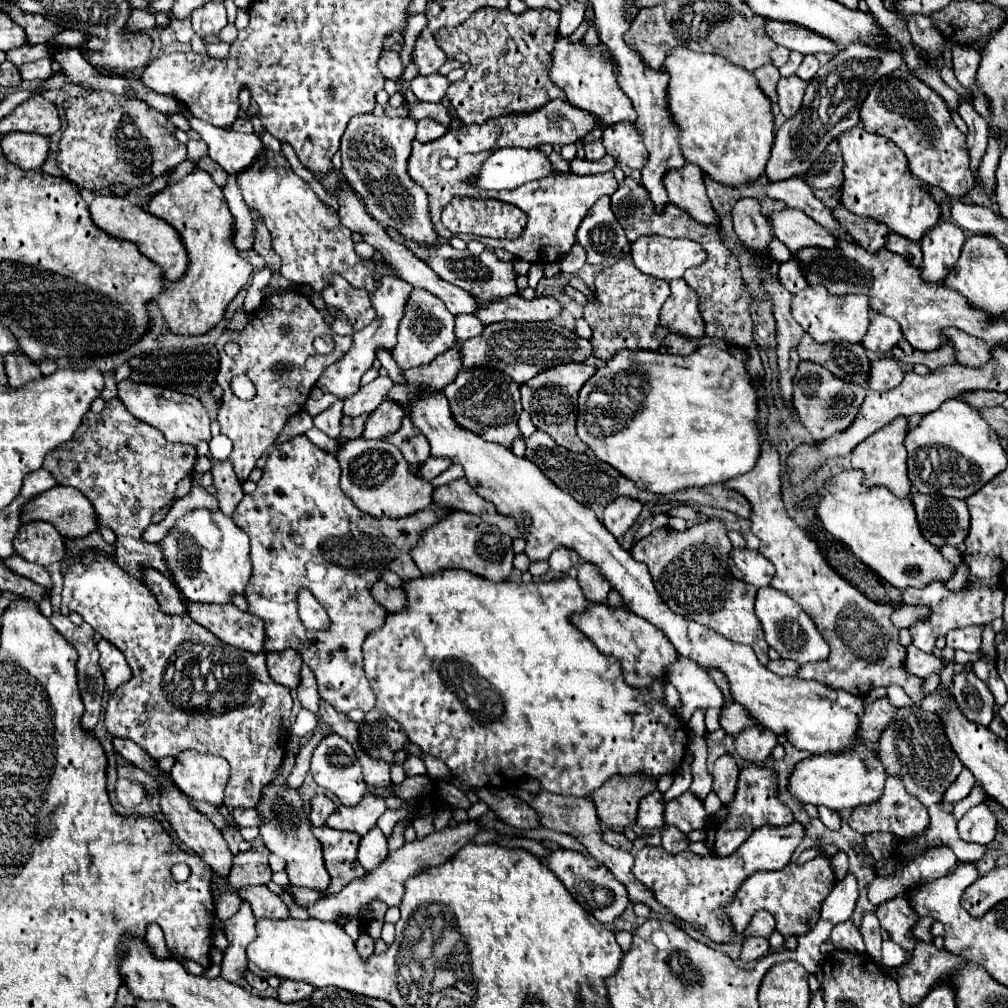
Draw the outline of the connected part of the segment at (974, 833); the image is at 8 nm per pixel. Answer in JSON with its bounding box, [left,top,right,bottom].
[958,804,998,844]

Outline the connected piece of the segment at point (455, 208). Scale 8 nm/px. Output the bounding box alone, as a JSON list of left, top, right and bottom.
[442,200,526,238]

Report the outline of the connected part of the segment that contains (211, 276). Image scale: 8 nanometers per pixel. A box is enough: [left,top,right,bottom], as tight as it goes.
[146,168,252,334]

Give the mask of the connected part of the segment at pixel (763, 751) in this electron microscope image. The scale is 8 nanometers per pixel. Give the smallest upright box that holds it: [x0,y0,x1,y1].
[736,728,778,764]

